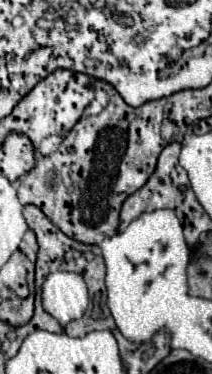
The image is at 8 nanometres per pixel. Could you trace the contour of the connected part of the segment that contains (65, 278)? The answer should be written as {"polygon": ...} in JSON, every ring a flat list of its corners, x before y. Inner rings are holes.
{"polygon":[[53,272,43,284,43,308,55,318,81,318,89,304,87,286,75,272]]}

